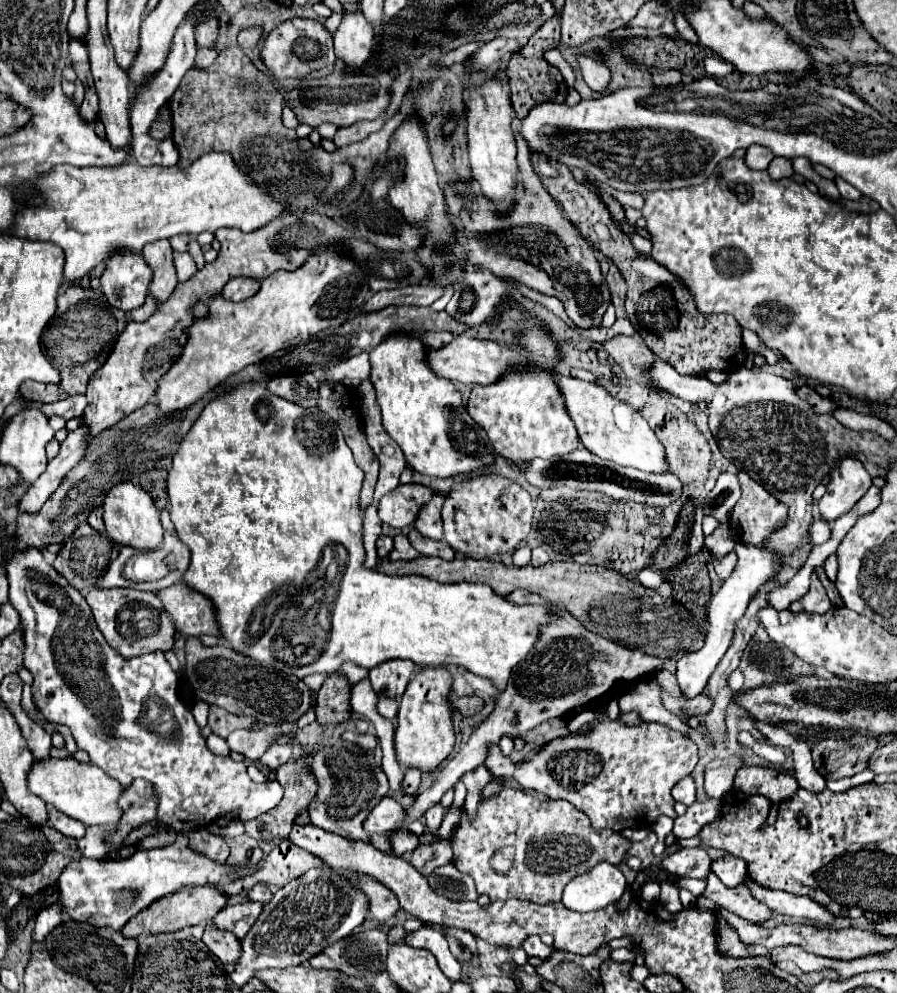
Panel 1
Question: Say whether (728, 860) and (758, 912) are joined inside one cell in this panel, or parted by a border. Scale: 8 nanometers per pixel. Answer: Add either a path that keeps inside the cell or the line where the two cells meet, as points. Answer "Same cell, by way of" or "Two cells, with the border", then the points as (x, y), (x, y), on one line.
Two cells, with the border (711, 872), (729, 888), (737, 887), (743, 882)

